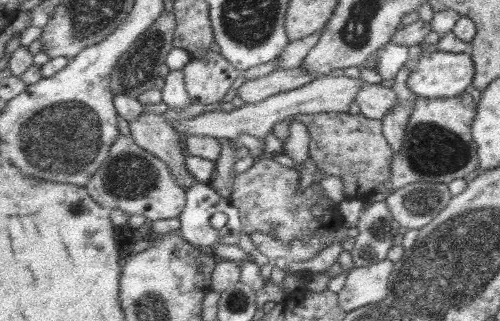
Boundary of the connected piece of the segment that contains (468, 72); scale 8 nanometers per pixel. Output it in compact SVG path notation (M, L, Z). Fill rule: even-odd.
M436 50L424 51L419 57L418 64L410 69L408 87L416 96L425 98L451 98L469 91L474 83L475 65L469 52L453 53Z

